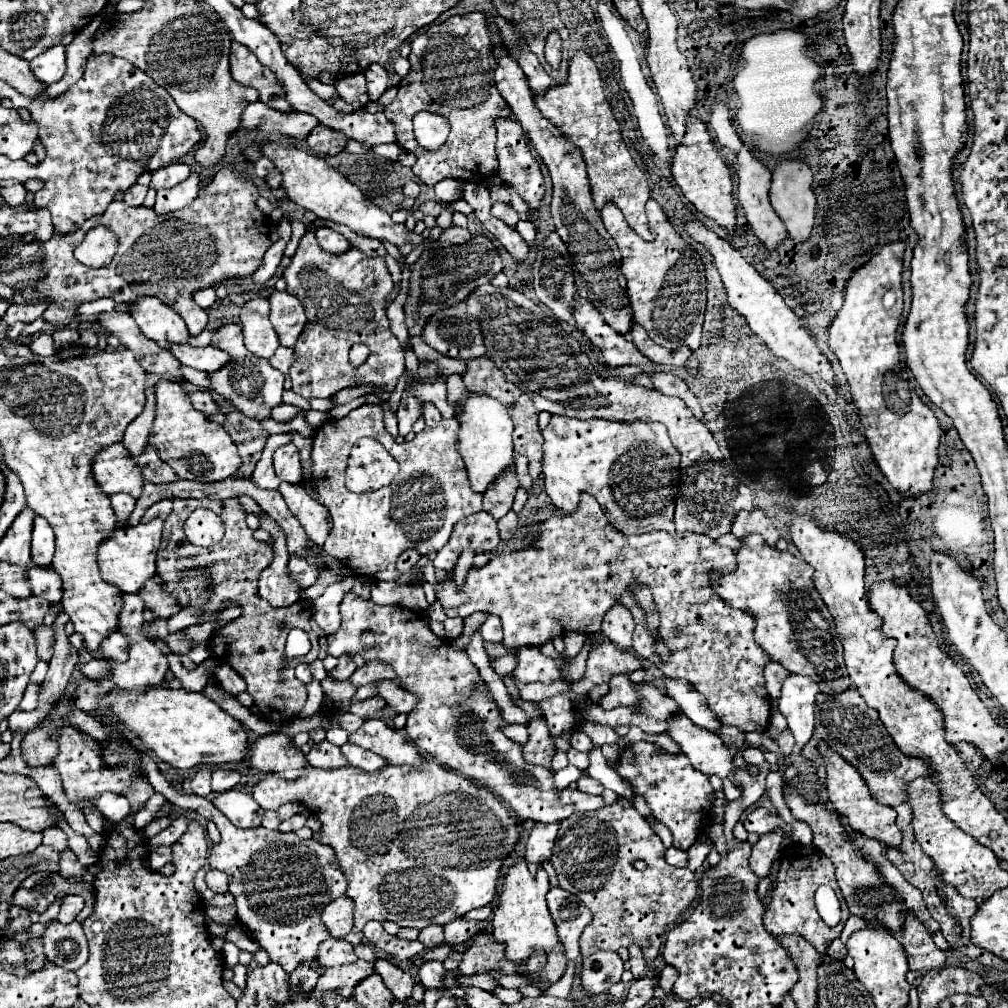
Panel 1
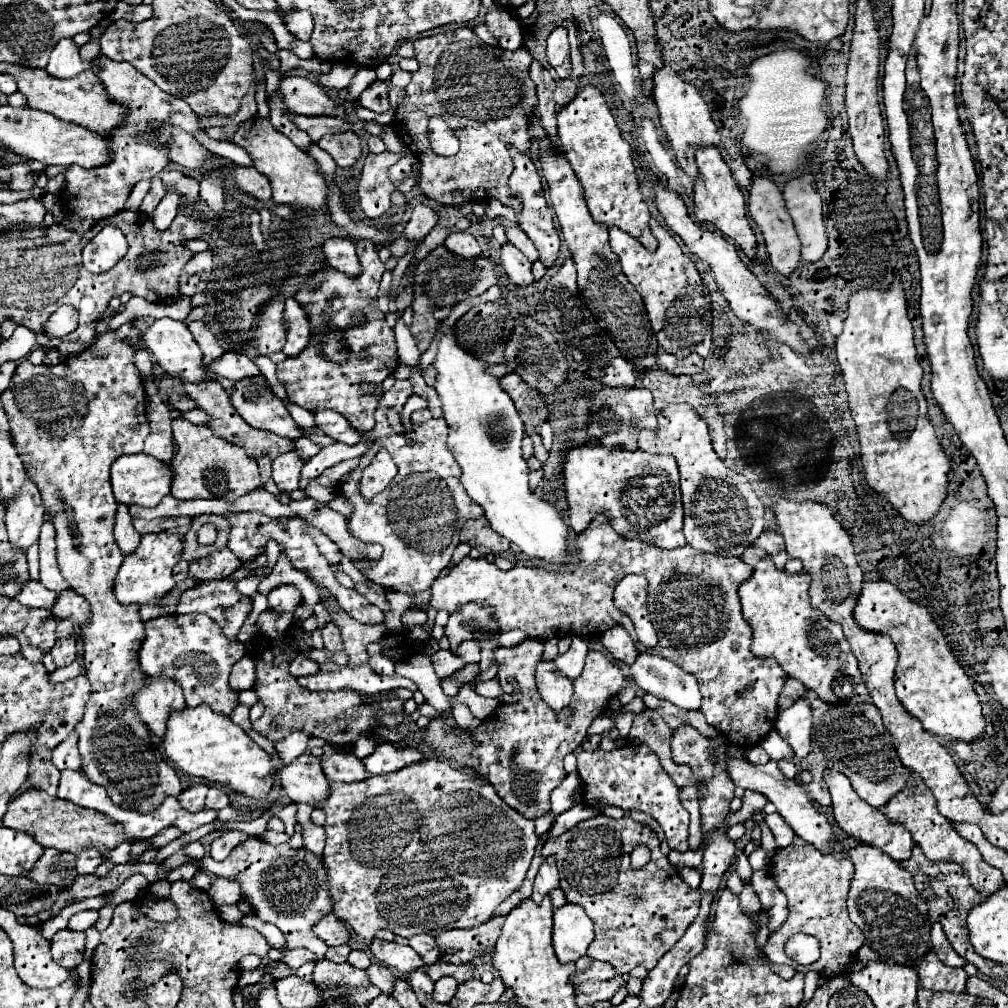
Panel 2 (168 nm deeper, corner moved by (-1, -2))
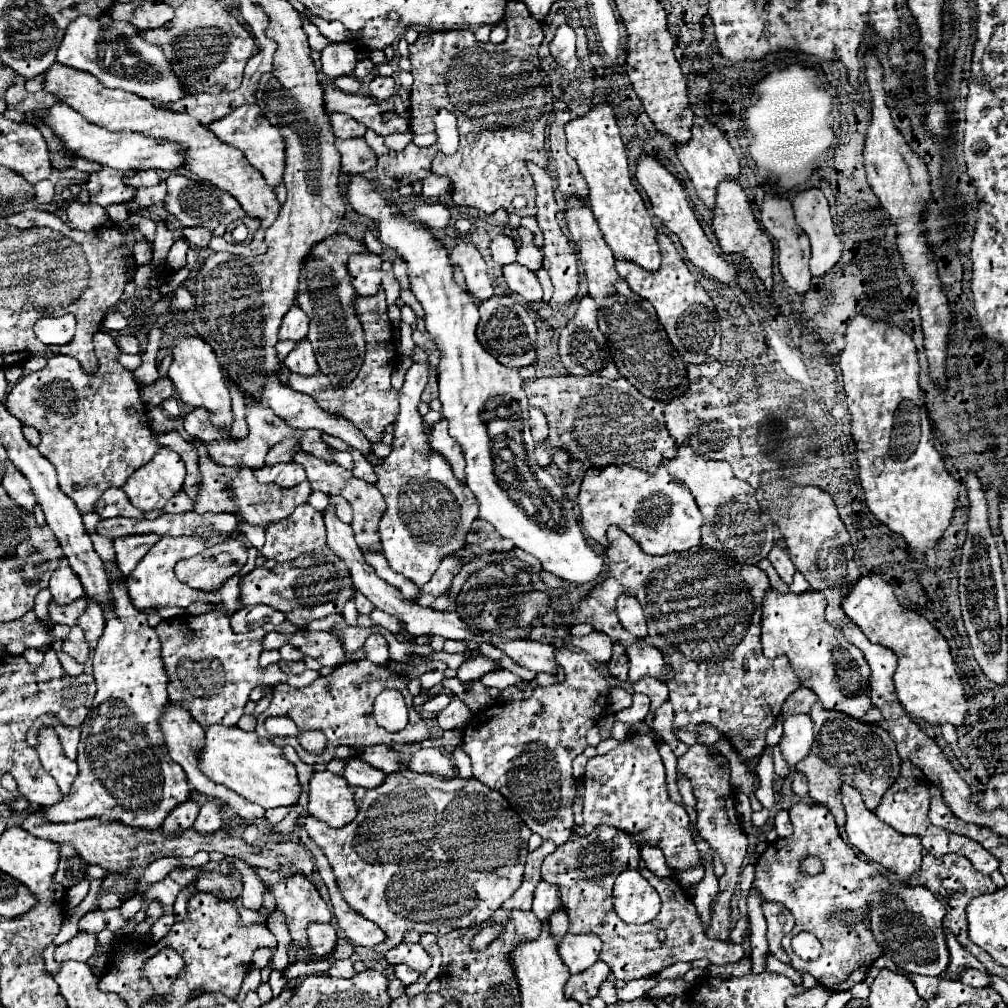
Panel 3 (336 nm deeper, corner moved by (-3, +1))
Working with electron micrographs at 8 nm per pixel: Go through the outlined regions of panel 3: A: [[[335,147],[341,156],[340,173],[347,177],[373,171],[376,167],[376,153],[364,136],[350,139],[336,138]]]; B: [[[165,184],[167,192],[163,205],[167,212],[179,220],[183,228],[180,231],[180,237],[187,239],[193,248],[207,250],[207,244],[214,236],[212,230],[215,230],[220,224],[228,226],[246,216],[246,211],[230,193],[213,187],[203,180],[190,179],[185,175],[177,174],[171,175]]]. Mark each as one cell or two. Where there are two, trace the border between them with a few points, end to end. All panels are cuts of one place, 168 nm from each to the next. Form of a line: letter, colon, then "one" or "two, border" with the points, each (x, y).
A: one
B: two, border (183, 229), (200, 225), (211, 230)

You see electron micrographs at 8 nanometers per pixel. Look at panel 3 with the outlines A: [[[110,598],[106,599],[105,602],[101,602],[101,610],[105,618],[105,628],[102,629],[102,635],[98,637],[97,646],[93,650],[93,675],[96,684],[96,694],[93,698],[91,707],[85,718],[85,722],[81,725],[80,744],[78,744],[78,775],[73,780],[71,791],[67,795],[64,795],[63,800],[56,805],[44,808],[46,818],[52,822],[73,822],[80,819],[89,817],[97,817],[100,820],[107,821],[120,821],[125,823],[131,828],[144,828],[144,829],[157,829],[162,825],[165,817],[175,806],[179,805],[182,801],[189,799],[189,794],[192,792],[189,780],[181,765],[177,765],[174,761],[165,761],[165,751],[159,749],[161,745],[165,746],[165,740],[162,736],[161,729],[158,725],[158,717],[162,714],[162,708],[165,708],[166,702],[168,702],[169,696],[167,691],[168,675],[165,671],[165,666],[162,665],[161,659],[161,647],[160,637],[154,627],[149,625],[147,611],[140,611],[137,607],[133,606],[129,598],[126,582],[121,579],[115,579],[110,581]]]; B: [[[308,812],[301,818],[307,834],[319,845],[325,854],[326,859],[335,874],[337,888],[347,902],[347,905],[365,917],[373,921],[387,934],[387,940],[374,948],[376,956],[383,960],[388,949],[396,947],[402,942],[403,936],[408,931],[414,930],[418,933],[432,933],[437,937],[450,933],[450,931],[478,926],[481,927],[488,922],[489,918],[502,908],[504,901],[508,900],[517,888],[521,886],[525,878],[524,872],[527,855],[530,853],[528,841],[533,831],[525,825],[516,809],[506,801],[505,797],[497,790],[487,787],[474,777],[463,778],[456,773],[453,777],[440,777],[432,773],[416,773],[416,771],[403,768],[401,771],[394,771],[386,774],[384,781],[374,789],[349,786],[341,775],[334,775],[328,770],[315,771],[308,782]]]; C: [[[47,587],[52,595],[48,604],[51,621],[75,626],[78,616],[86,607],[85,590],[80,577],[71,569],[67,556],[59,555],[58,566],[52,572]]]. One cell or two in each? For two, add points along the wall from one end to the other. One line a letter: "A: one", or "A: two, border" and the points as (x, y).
A: one
B: two, border (354, 788), (356, 814), (345, 824), (330, 826), (307, 813)
C: two, border (83, 598), (76, 598), (68, 603), (58, 603), (52, 600)

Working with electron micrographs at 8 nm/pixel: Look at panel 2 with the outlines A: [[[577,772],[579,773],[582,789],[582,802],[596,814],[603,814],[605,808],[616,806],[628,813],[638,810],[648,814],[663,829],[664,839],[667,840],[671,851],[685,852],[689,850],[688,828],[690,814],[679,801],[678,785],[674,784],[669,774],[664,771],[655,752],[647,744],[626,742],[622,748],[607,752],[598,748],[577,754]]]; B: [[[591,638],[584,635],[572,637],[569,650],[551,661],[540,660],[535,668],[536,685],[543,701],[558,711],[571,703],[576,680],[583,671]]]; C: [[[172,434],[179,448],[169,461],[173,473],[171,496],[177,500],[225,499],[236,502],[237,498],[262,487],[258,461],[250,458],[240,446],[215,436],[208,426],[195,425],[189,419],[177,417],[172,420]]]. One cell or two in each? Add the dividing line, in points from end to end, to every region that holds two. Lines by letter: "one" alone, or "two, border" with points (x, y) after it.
A: one
B: two, border (554, 660), (553, 665), (555, 668), (572, 680)
C: one

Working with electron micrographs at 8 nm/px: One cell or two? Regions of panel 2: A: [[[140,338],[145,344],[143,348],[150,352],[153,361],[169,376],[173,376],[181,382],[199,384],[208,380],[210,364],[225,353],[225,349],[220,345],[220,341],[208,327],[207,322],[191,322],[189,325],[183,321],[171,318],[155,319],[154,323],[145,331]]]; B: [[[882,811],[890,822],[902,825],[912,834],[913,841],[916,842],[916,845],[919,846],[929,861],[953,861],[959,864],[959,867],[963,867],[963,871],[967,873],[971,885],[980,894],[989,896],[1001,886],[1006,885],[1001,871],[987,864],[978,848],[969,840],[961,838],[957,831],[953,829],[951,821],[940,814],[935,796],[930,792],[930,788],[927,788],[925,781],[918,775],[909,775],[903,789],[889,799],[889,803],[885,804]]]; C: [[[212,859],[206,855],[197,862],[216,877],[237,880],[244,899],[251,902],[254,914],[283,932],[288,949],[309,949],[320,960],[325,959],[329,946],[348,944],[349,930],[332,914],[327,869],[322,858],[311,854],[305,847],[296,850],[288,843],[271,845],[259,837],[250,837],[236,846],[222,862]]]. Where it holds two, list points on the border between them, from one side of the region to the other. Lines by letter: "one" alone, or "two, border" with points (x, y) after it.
A: two, border (188, 325), (190, 334), (202, 351), (202, 362), (208, 368)
B: one
C: two, border (331, 913), (329, 912), (321, 917), (312, 927), (312, 931), (327, 947)

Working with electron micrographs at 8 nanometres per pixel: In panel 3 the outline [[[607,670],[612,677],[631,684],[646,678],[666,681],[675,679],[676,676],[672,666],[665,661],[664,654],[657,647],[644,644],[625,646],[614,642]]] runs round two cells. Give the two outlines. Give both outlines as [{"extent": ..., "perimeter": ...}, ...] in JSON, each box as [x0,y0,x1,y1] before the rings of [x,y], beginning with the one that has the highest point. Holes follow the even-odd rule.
[{"extent":[608,642,629,682],"perimeter":[[[620,642],[612,644],[612,656],[608,661],[608,673],[612,677],[625,682],[628,680],[629,659],[626,657],[626,646]]]},{"extent":[626,644,676,684],"perimeter":[[[632,644],[626,646],[629,659],[628,680],[631,684],[652,678],[666,681],[675,679],[676,672],[665,661],[664,654],[652,645]]]}]

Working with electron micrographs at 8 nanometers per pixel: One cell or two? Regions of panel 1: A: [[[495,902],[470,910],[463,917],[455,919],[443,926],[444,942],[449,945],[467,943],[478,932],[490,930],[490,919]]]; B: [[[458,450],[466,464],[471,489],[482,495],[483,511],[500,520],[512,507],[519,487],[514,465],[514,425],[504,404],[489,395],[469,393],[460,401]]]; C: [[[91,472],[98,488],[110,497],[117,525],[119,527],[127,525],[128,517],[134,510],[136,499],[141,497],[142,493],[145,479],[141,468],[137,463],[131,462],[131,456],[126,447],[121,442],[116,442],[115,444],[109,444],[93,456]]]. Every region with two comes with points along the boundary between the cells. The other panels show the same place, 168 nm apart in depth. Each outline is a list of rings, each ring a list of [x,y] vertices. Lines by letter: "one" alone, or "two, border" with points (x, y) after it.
A: two, border (462, 917), (465, 919), (489, 921)
B: two, border (513, 464), (497, 478), (482, 494)
C: two, border (109, 496), (117, 492), (125, 492), (135, 499)

